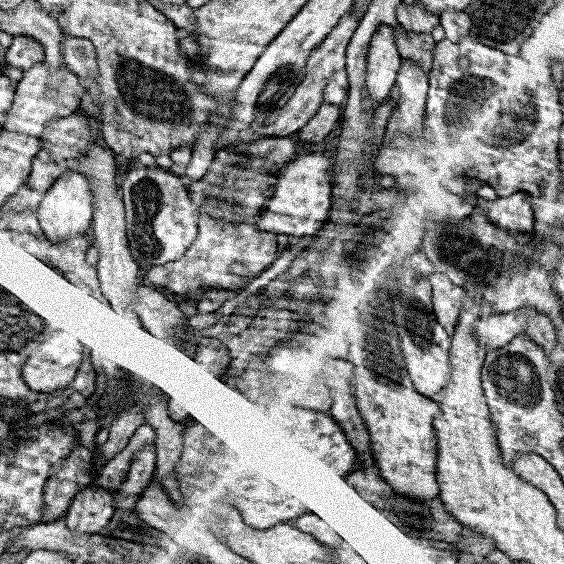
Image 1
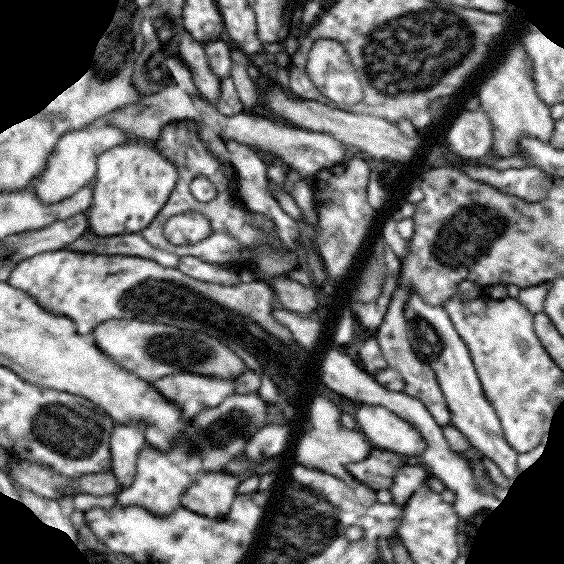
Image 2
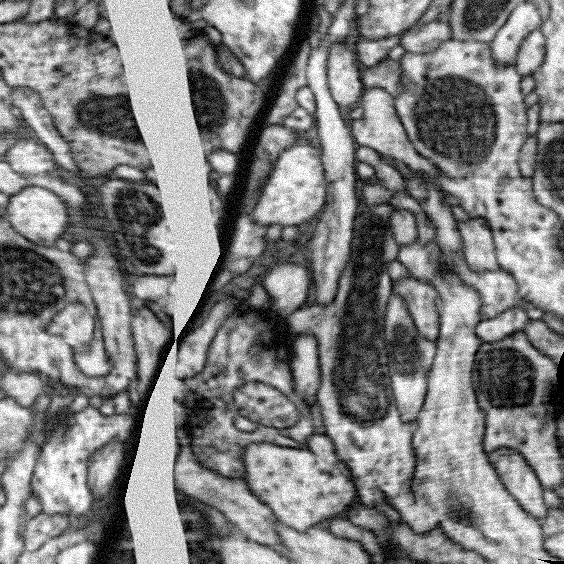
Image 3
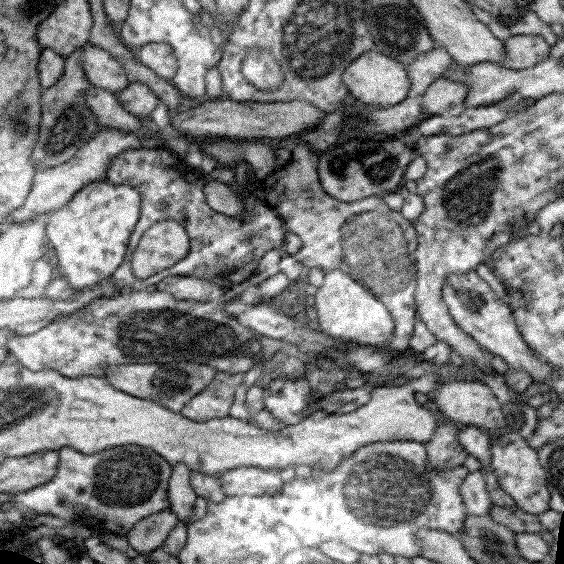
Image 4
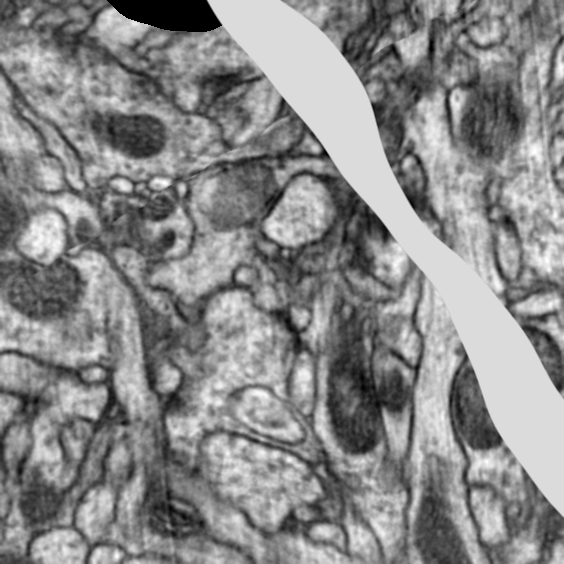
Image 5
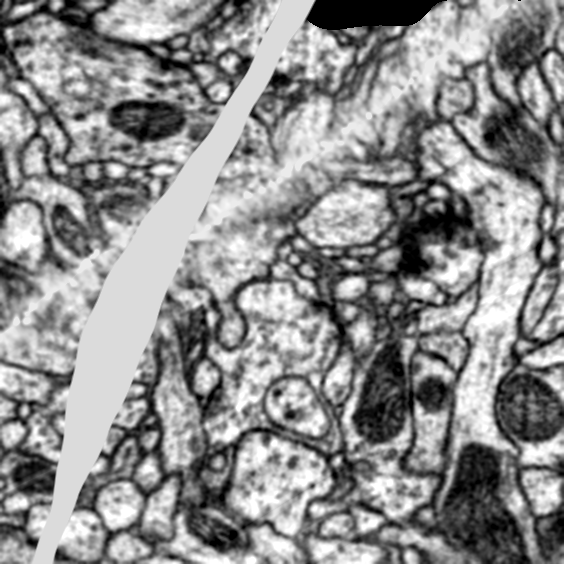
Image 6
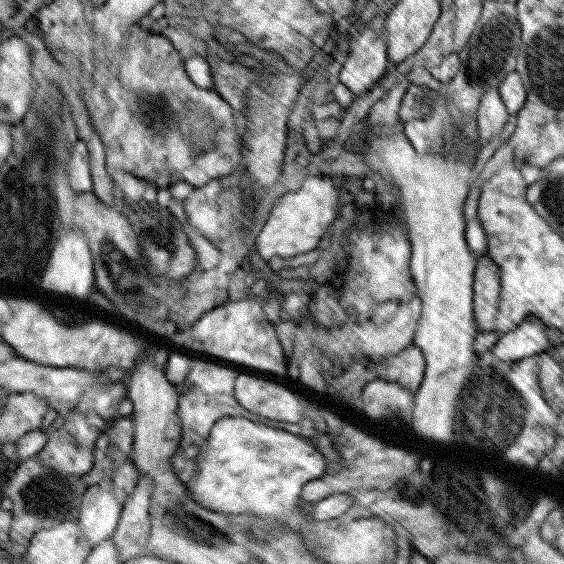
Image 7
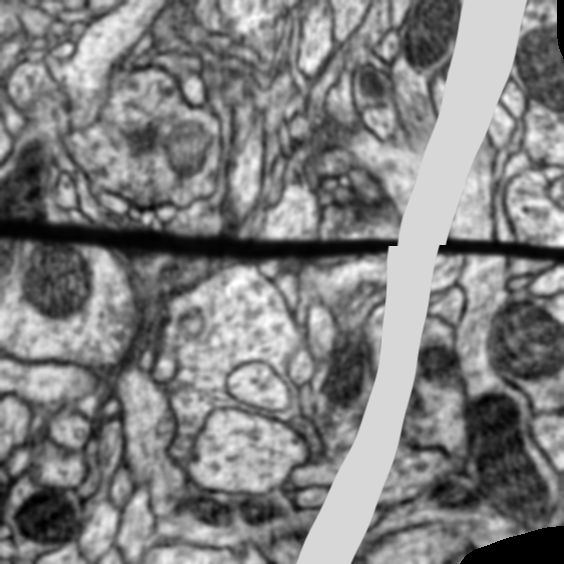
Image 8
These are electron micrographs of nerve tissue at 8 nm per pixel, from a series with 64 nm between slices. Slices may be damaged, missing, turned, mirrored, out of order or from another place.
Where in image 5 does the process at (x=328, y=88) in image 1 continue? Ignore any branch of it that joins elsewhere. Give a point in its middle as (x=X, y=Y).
(x=376, y=92)

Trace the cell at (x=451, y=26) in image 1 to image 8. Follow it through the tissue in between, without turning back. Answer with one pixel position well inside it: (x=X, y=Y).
(x=392, y=46)

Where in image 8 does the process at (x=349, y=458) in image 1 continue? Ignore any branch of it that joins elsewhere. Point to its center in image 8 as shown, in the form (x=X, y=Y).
(x=237, y=453)

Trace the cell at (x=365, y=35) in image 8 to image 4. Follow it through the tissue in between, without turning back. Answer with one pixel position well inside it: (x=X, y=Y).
(x=517, y=521)

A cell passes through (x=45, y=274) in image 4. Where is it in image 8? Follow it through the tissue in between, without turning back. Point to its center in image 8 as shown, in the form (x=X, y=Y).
(x=316, y=497)

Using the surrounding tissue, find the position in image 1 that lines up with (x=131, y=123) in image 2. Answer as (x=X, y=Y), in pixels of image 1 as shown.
(x=214, y=517)

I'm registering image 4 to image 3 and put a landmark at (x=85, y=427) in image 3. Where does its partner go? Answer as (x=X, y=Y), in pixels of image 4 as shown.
(x=196, y=45)

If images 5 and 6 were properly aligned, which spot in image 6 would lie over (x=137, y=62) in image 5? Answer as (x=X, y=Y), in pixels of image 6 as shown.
(x=173, y=52)

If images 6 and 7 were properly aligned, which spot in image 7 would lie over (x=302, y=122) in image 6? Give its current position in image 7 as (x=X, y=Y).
(x=269, y=97)

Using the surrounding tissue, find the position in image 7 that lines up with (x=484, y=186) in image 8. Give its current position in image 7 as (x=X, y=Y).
(x=460, y=182)

